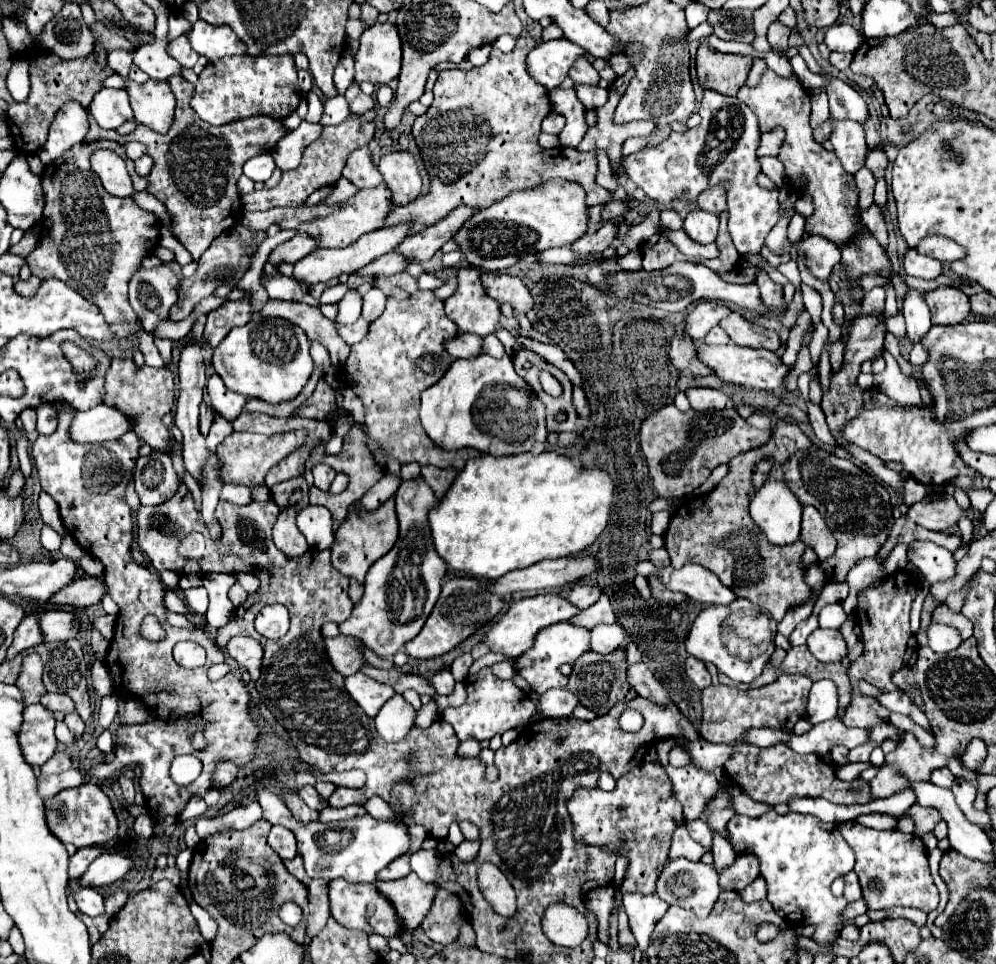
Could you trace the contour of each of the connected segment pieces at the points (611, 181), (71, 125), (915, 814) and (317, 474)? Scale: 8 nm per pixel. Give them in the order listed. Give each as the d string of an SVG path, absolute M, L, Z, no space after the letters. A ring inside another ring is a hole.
M598 151L598 175L596 175L596 183L608 191L614 191L618 187L618 181L614 179L614 169L610 167L610 161L606 157L604 151Z
M74 101L66 103L58 115L52 121L50 135L46 145L38 151L38 157L42 165L50 165L56 161L64 151L68 151L72 145L80 143L88 131L88 117L86 109Z
M912 805L908 811L904 811L904 815L912 817L914 825L916 825L916 835L918 837L924 837L926 833L930 833L940 821L940 813L932 807L922 807L922 805Z
M320 463L320 465L316 465L316 467L312 469L312 475L314 475L314 485L316 485L320 491L328 491L328 489L330 489L330 483L334 481L336 471L334 471L330 465Z

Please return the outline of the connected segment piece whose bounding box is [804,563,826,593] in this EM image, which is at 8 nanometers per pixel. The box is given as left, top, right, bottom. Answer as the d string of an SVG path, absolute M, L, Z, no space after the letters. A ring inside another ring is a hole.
M818 563L812 565L808 569L808 573L804 573L804 575L806 575L808 585L812 585L812 589L816 589L816 593L820 593L822 587L824 587L824 583L826 583L826 577L824 577L824 571L818 567Z

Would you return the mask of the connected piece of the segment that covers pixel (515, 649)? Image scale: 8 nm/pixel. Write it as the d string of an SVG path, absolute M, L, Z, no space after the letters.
M540 593L536 597L526 597L526 599L520 599L520 601L512 603L508 607L508 611L500 617L500 621L494 623L492 629L484 635L482 641L494 653L520 657L520 653L526 653L532 647L532 641L534 641L534 637L536 637L536 633L540 629L544 629L544 627L548 627L552 623L568 621L576 613L580 613L580 609L576 609L576 605L566 601L566 597L562 597L560 593Z

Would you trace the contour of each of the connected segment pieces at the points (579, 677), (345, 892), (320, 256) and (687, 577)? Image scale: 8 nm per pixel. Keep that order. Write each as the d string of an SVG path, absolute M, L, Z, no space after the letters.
M616 649L614 653L610 653L606 657L580 657L574 663L572 673L568 677L568 691L574 697L578 697L580 705L588 707L596 715L604 715L604 713L608 713L608 709L612 709L612 705L638 697L638 693L626 681L626 669L628 669L628 665L626 665L624 649Z
M334 879L330 881L330 887L328 887L328 897L330 897L330 911L332 911L332 917L348 927L348 929L356 929L356 931L364 931L368 935L372 933L378 933L386 939L392 939L392 937L400 937L404 933L404 927L400 925L400 919L396 917L396 909L392 909L392 903L376 889L376 885L372 883L360 883L360 885L354 885L354 883L348 883L344 879Z
M400 223L394 227L384 227L384 229L372 231L368 235L362 235L352 245L348 245L344 249L316 249L294 265L294 279L302 281L306 285L314 285L320 281L330 281L334 277L340 277L342 273L348 273L348 275L356 273L364 265L370 265L376 257L386 255L388 251L396 249L396 245L402 243L402 239L408 235L408 231L410 231L410 223Z
M642 561L636 565L636 573L648 577L658 575L662 583L672 591L682 591L692 601L704 603L704 605L730 605L738 597L732 593L732 589L726 589L720 585L718 577L710 573L708 569L688 563L682 569L670 567L654 567L650 561Z

